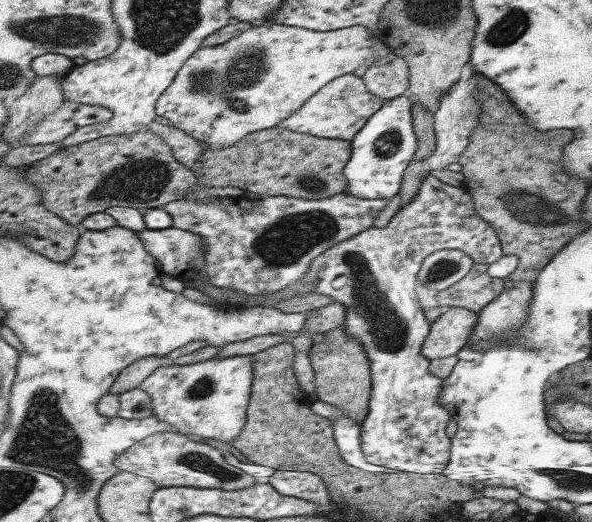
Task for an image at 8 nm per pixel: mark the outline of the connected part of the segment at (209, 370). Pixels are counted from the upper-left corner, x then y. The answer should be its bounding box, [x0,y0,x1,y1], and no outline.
[139,356,253,444]

